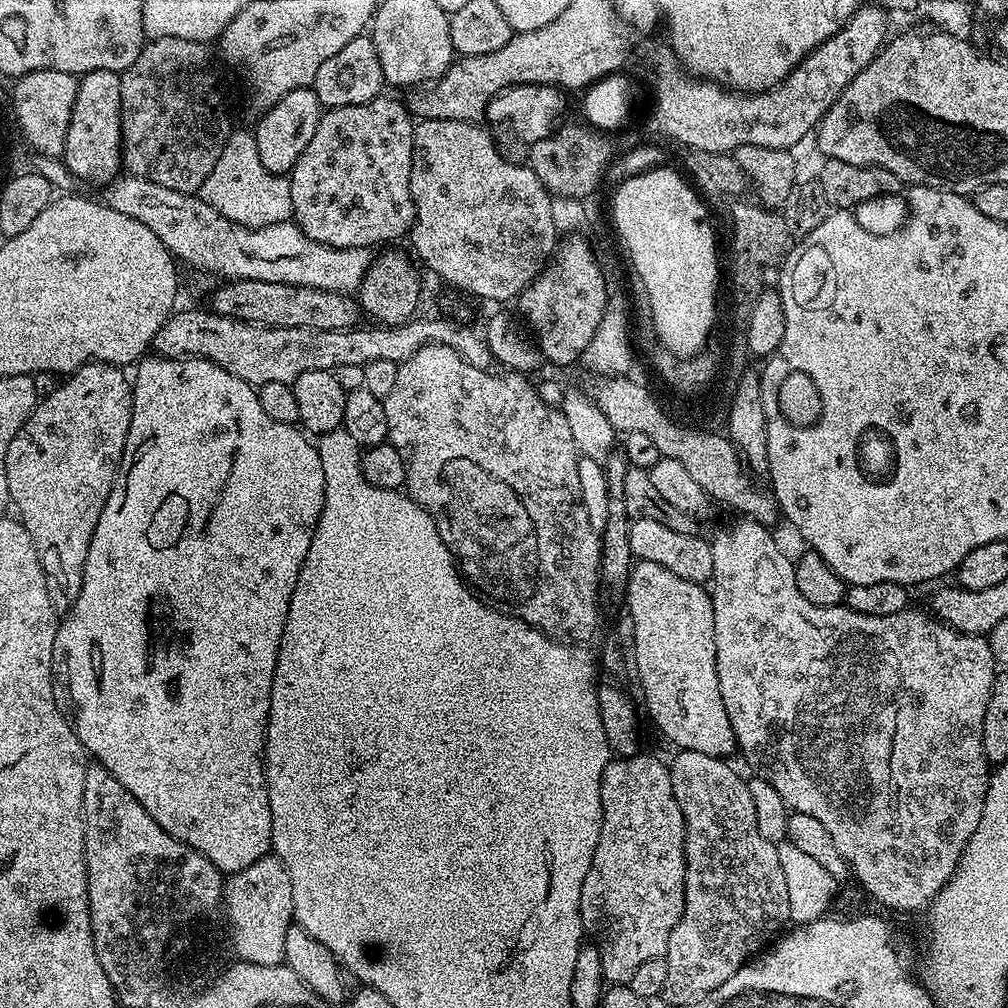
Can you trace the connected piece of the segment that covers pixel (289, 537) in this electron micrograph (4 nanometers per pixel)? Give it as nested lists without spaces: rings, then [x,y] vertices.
[[[148,354],[135,365],[134,371],[132,417],[120,469],[110,498],[98,518],[98,526],[94,526],[80,593],[56,629],[52,689],[56,705],[68,719],[85,753],[110,770],[166,834],[210,858],[218,871],[241,872],[272,852],[270,798],[264,777],[264,735],[268,729],[274,666],[290,610],[290,598],[324,509],[322,458],[318,458],[316,444],[308,441],[311,439],[299,427],[274,422],[274,418],[262,410],[260,393],[253,385],[242,378],[234,378],[234,374],[222,370],[222,366],[214,362]]]

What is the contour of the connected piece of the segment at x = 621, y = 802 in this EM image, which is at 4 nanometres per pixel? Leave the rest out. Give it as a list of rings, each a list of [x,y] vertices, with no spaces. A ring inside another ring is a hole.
[[[637,754],[626,758],[613,758],[604,767],[600,779],[600,793],[602,794],[602,826],[598,846],[594,850],[594,858],[590,870],[586,874],[586,882],[582,882],[582,898],[580,899],[580,917],[585,933],[590,937],[601,958],[601,974],[609,985],[627,984],[634,978],[634,970],[642,966],[642,962],[650,962],[650,958],[664,958],[668,954],[668,943],[674,926],[682,918],[684,909],[684,883],[686,882],[686,858],[684,857],[684,815],[678,806],[678,798],[674,798],[674,786],[670,786],[668,764],[660,761],[656,756],[643,756]]]

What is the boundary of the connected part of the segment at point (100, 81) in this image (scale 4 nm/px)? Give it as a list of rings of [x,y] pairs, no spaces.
[[[94,70],[79,77],[74,98],[74,110],[70,114],[70,126],[66,130],[64,165],[77,181],[107,186],[122,172],[122,130],[120,129],[120,73],[110,70]]]

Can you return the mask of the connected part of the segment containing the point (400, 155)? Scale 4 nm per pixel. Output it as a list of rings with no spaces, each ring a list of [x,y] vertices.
[[[387,94],[375,96],[370,102],[362,102],[354,106],[338,106],[337,108],[327,109],[321,115],[318,122],[318,130],[314,130],[314,138],[306,145],[306,150],[298,154],[298,162],[290,173],[290,198],[292,199],[292,220],[305,232],[314,242],[322,242],[331,248],[367,248],[375,249],[375,244],[388,246],[391,240],[400,240],[409,235],[412,224],[415,222],[415,204],[411,196],[411,166],[415,156],[415,127],[414,117],[403,103],[391,100]]]

